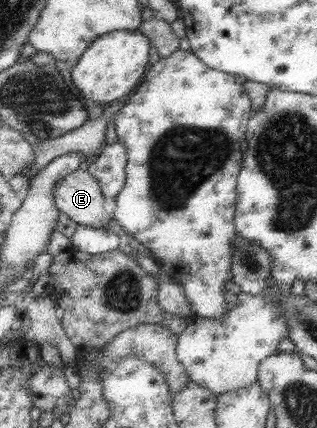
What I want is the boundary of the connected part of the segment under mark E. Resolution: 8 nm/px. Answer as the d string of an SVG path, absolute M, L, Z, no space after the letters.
M83 166L62 176L53 186L53 205L77 225L107 228L113 210L99 183Z

